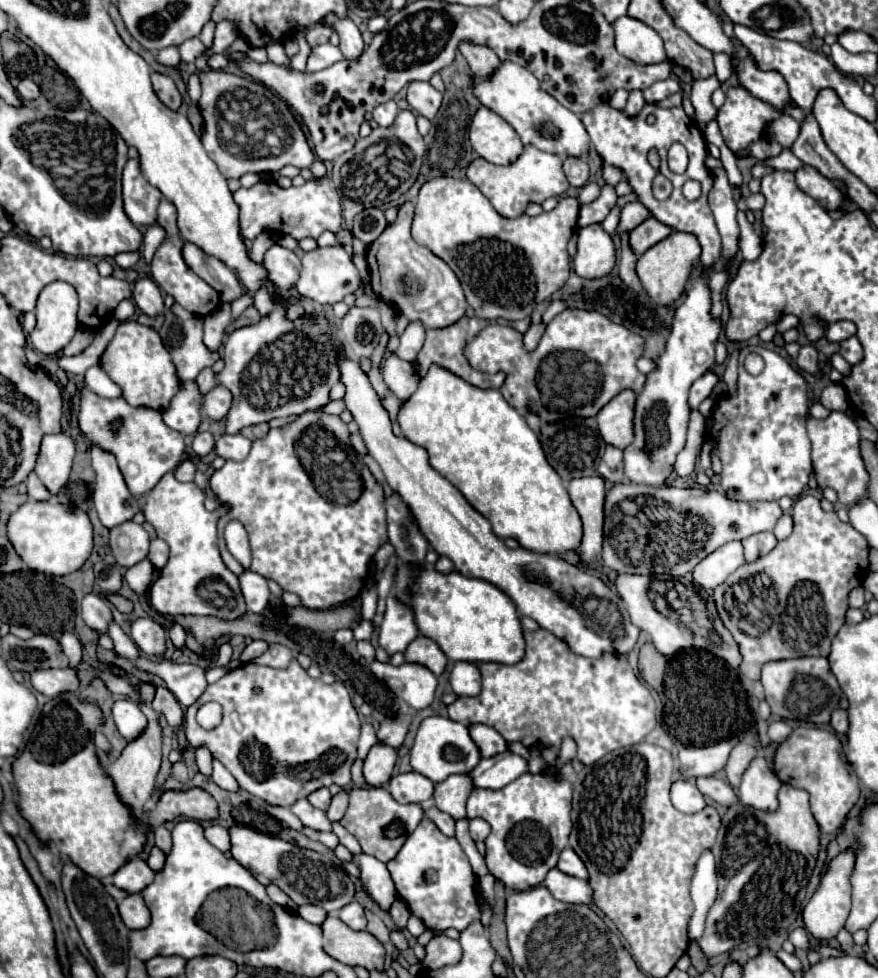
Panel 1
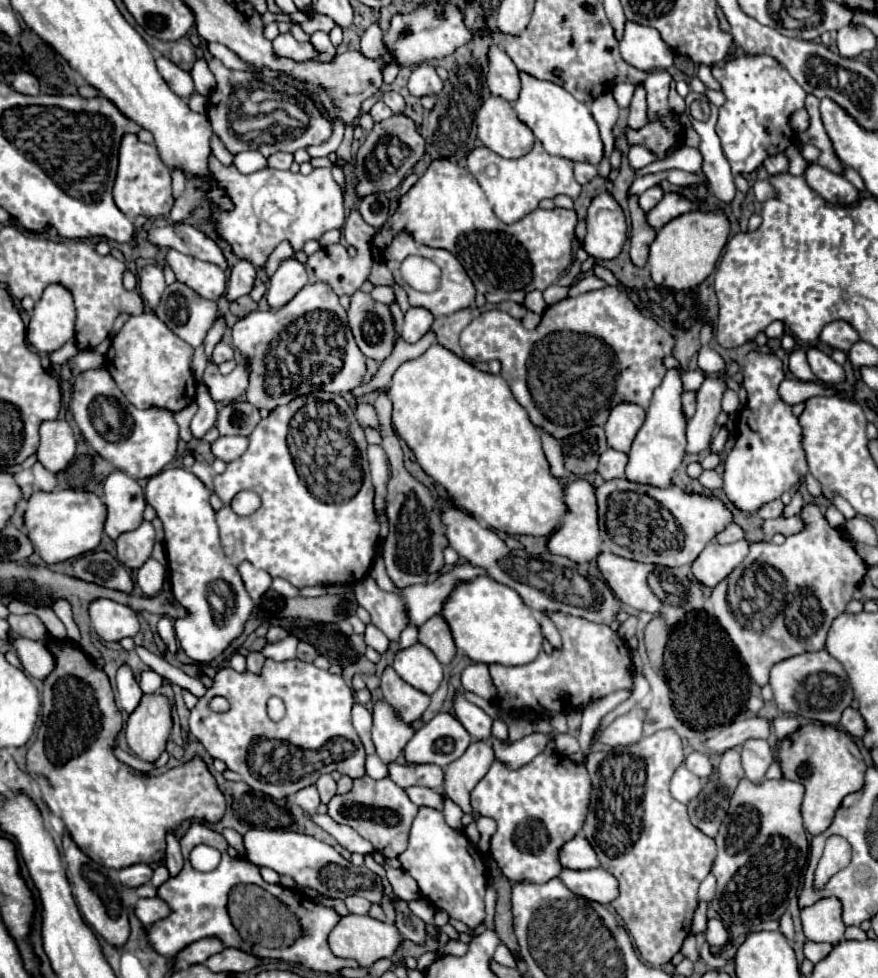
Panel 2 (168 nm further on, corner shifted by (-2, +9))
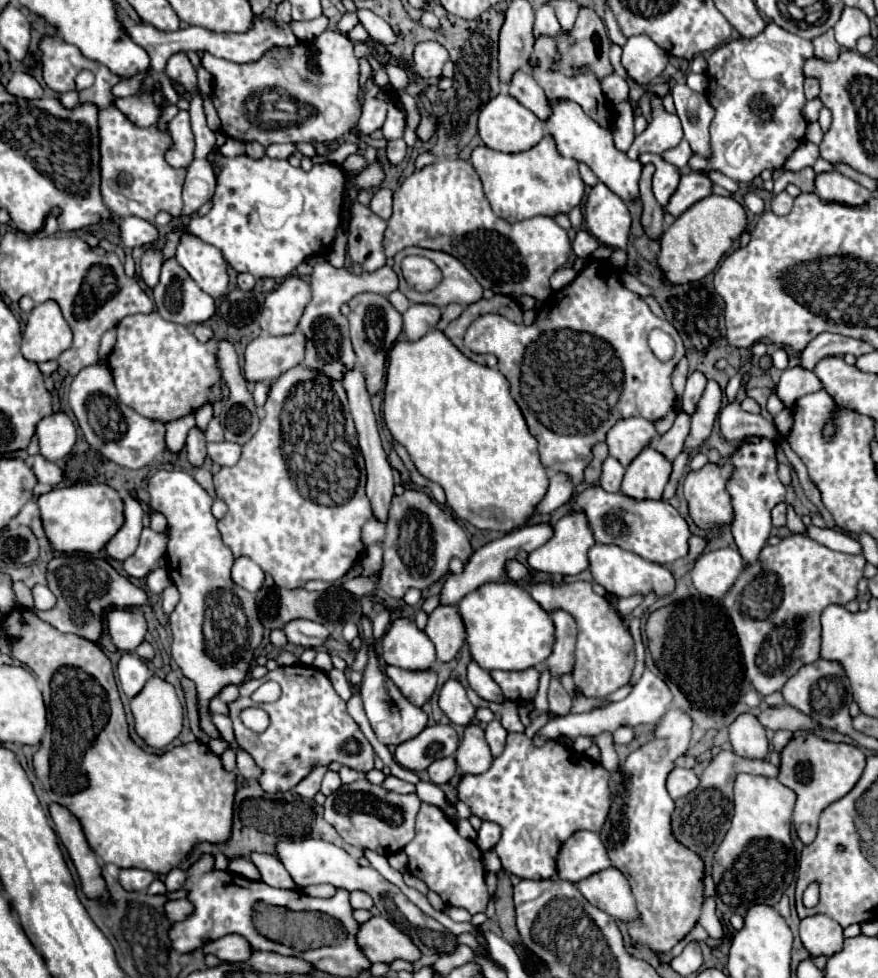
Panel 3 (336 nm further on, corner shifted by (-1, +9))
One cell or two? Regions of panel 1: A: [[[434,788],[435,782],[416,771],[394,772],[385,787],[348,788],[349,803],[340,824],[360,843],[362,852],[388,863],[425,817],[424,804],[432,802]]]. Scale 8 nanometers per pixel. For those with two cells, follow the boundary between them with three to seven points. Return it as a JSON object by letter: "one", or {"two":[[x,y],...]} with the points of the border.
{"A":{"two":[[385,787],[395,799],[402,803],[420,802],[423,804]]}}

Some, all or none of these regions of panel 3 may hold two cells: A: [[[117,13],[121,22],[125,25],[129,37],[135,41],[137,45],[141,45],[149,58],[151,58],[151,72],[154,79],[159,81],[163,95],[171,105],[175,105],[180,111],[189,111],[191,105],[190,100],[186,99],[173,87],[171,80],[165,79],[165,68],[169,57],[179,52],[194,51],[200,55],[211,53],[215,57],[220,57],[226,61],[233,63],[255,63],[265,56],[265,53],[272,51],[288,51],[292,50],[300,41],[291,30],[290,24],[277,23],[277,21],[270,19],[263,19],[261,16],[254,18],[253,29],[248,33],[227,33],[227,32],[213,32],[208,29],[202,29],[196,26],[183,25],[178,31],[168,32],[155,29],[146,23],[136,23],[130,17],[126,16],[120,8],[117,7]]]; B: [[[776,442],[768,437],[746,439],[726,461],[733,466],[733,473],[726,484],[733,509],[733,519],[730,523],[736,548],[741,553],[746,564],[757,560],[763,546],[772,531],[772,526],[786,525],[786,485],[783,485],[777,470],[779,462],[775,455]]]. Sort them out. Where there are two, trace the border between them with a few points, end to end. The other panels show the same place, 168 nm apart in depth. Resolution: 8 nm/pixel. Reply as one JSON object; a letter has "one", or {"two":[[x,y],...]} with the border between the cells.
{"A":"one","B":{"two":[[784,502],[779,502],[770,511],[772,525]]}}

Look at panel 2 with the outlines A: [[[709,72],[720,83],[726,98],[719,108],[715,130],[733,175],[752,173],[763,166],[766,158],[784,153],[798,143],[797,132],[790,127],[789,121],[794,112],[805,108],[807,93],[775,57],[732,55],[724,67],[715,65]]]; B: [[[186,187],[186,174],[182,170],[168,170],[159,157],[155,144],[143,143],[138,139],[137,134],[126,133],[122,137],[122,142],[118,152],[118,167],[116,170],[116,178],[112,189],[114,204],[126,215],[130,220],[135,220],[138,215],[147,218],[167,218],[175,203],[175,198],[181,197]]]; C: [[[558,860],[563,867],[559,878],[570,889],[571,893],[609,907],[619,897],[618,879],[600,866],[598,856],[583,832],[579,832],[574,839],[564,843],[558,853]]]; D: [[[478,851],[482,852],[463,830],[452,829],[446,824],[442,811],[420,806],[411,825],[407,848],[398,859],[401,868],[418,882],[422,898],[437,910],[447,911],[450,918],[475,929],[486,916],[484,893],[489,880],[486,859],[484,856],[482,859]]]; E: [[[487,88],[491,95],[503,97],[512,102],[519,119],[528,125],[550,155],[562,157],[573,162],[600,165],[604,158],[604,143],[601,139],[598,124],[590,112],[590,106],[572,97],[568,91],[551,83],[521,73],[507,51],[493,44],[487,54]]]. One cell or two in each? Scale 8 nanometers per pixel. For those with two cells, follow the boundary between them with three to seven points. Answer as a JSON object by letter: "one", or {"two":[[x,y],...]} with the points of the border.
{"A":"one","B":{"two":[[171,170],[172,194],[175,197]]},"C":{"two":[[599,866],[581,870],[563,868]]},"D":"one","E":{"two":[[520,72],[519,93],[512,102]]}}

